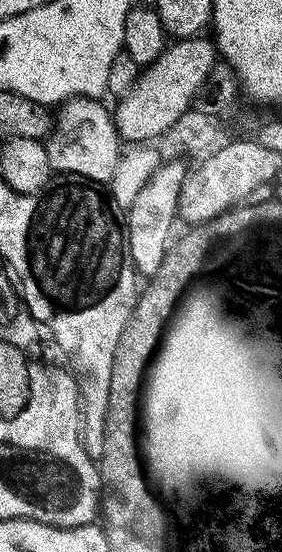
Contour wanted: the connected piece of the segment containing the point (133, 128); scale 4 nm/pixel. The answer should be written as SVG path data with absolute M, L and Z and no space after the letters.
M204 37L181 39L165 46L164 52L139 72L139 78L130 88L128 95L115 104L117 107L114 108L114 120L120 139L124 141L129 139L128 143L132 145L144 145L160 138L182 113L186 113L193 106L196 96L200 94L200 88L209 82L208 74L211 73L215 63L218 63L218 52L209 40L208 43L204 40Z

